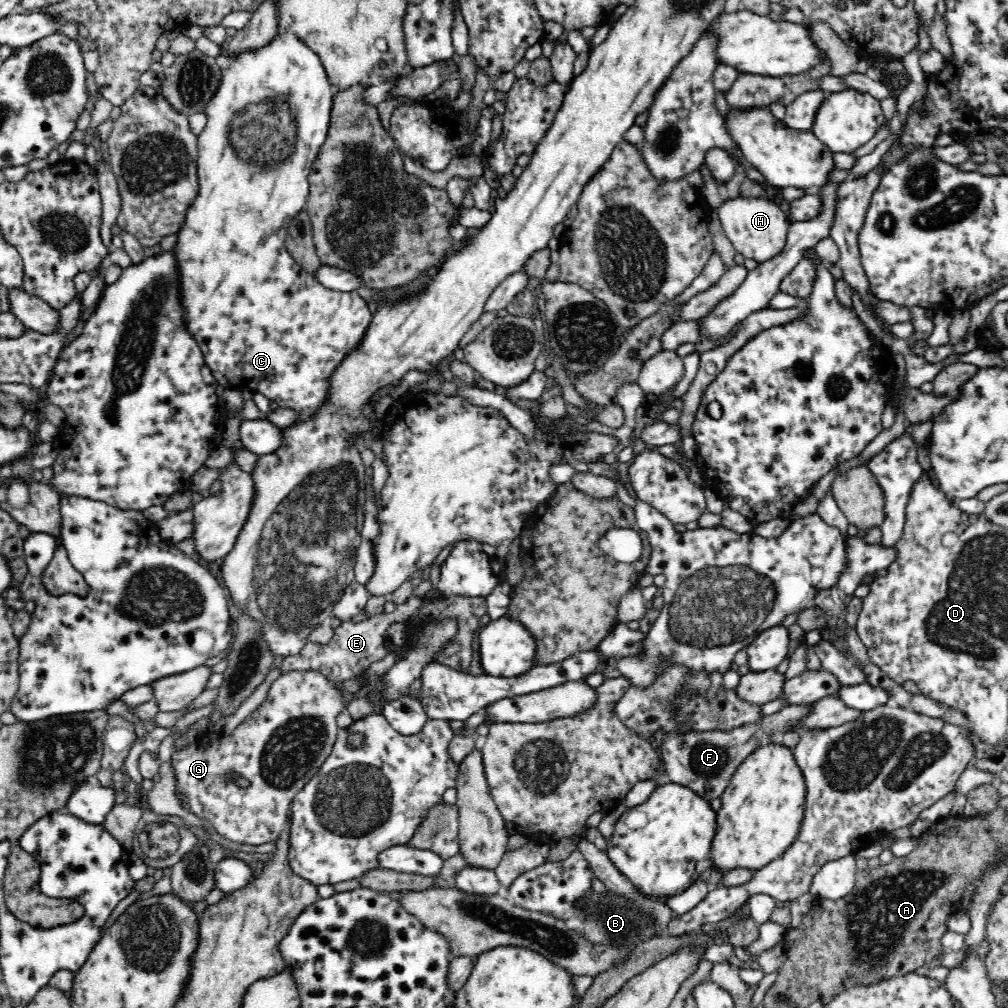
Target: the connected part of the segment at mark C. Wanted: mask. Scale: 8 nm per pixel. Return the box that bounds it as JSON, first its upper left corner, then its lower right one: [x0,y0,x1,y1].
[170,32,372,420]

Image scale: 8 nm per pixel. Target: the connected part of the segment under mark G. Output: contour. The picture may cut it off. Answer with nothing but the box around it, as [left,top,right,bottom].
[171,671,349,846]

